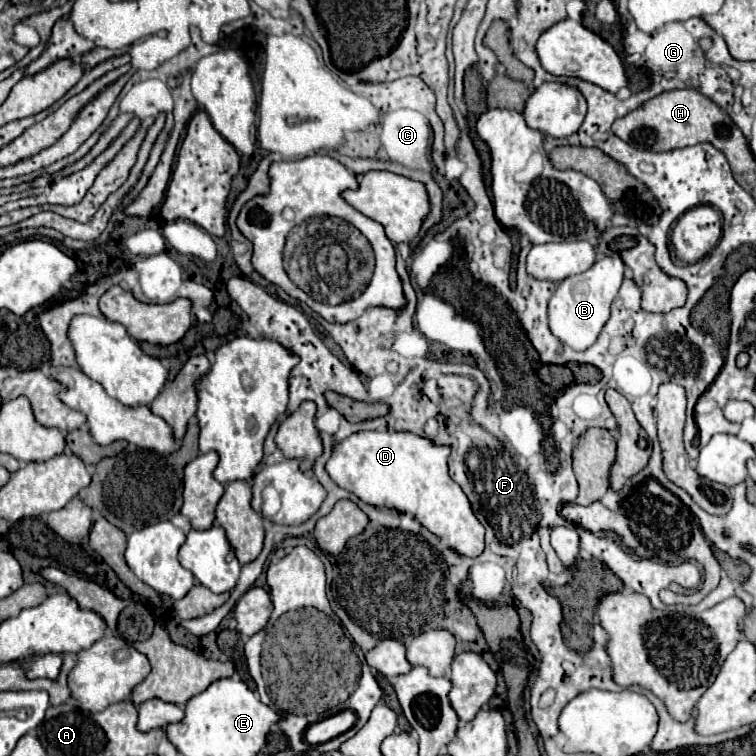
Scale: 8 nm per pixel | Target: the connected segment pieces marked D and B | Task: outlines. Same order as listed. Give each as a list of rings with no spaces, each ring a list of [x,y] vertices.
[[[358,431],[332,447],[332,455],[326,463],[326,471],[336,485],[352,491],[364,503],[374,507],[390,507],[400,513],[414,515],[428,531],[444,539],[454,551],[466,557],[478,557],[484,551],[484,527],[476,519],[470,501],[462,493],[460,485],[448,475],[448,455],[450,447],[436,445],[430,439],[422,439],[414,433],[396,433],[396,431]]]
[[[604,257],[596,261],[588,271],[560,281],[556,293],[548,303],[548,321],[550,321],[552,335],[556,335],[562,343],[570,345],[576,351],[584,351],[590,345],[594,345],[602,327],[610,317],[610,305],[620,289],[622,277],[624,277],[622,259]]]

